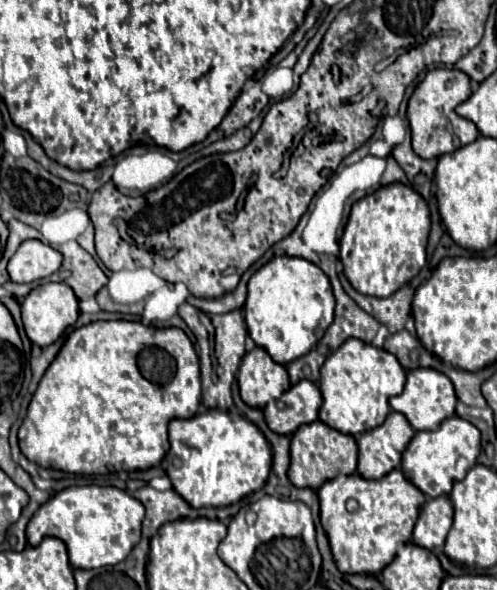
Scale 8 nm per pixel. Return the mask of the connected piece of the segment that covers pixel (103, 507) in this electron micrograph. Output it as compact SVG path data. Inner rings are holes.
M67 487L43 503L27 525L27 543L39 545L43 537L57 537L67 545L69 563L77 569L99 569L121 563L141 539L145 507L117 487Z

